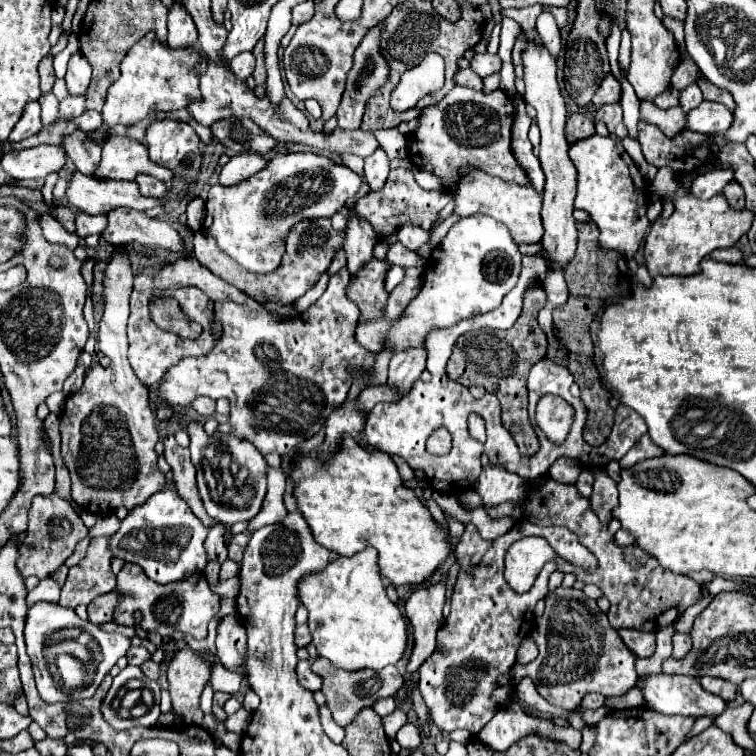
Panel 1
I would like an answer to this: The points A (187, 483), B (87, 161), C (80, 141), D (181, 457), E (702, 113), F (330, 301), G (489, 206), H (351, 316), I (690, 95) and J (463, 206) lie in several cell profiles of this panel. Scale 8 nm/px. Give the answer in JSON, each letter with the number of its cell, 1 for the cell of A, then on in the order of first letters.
{"A":1,"B":2,"C":2,"D":1,"E":3,"F":4,"G":5,"H":4,"I":6,"J":5}

